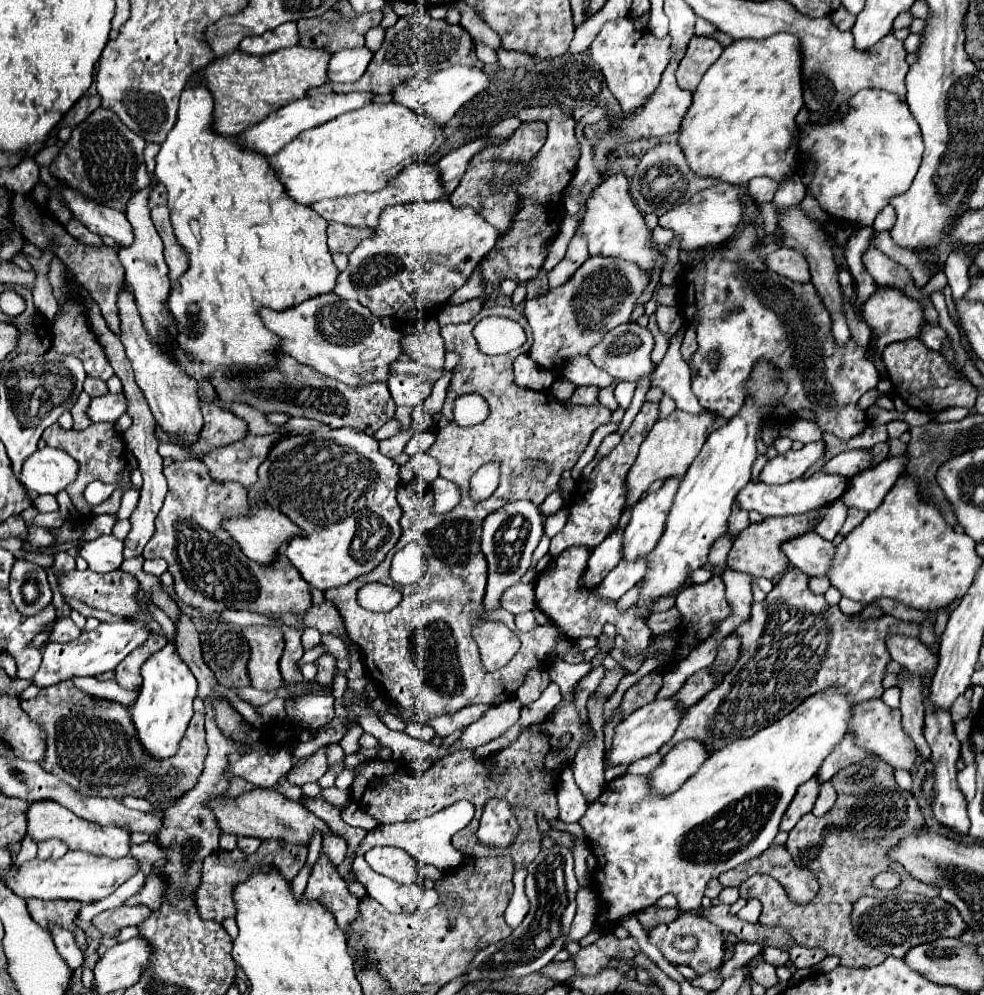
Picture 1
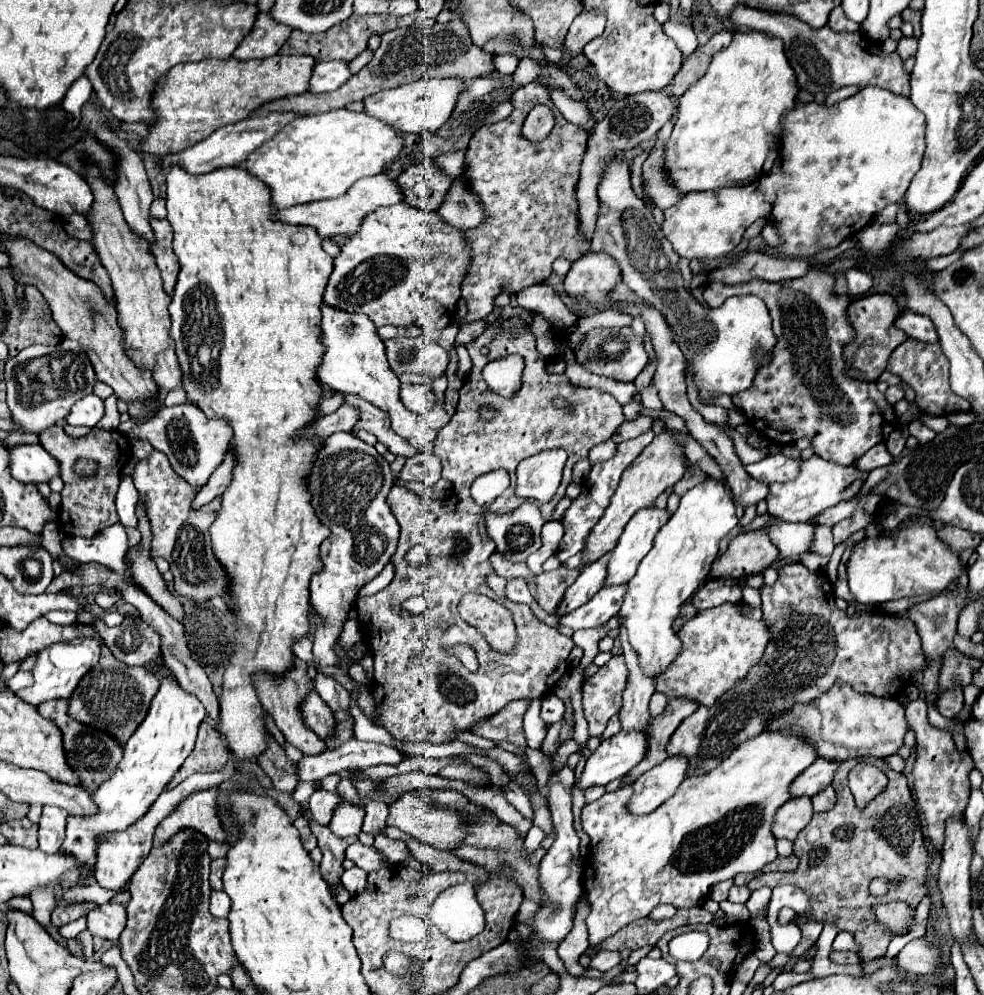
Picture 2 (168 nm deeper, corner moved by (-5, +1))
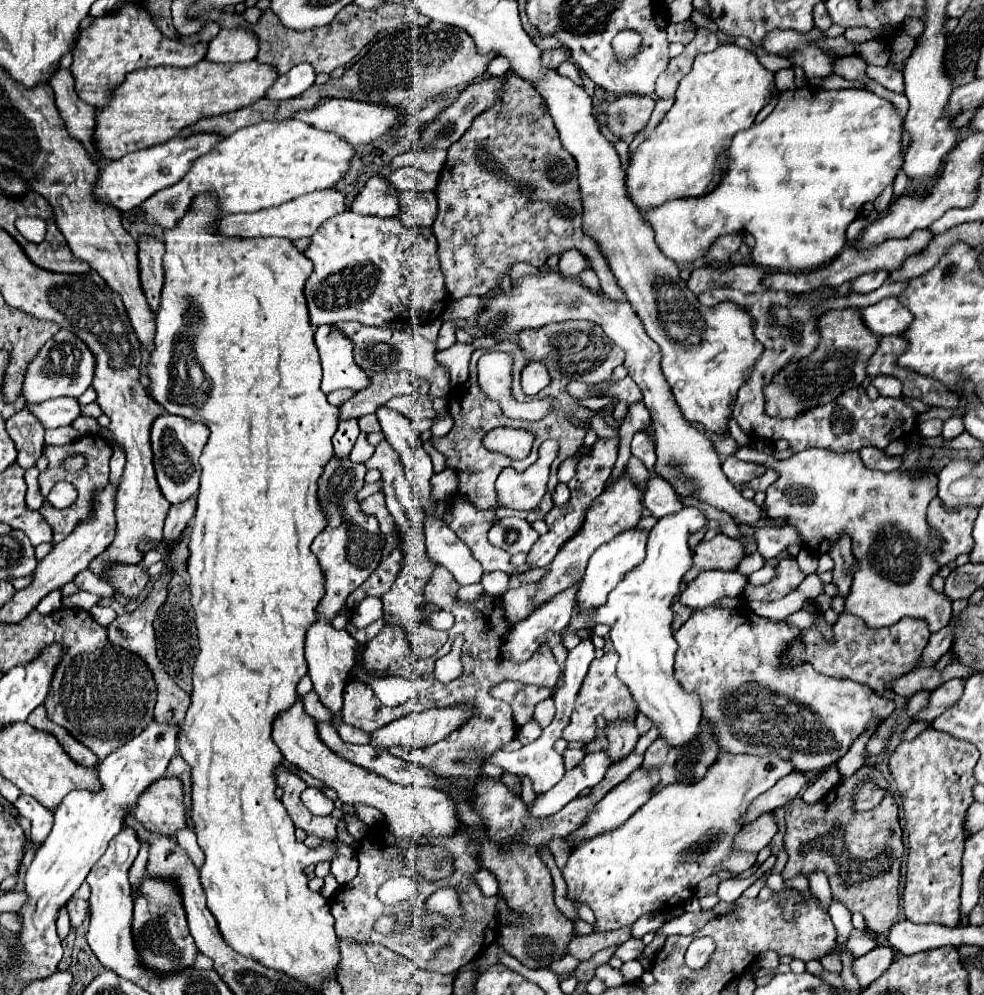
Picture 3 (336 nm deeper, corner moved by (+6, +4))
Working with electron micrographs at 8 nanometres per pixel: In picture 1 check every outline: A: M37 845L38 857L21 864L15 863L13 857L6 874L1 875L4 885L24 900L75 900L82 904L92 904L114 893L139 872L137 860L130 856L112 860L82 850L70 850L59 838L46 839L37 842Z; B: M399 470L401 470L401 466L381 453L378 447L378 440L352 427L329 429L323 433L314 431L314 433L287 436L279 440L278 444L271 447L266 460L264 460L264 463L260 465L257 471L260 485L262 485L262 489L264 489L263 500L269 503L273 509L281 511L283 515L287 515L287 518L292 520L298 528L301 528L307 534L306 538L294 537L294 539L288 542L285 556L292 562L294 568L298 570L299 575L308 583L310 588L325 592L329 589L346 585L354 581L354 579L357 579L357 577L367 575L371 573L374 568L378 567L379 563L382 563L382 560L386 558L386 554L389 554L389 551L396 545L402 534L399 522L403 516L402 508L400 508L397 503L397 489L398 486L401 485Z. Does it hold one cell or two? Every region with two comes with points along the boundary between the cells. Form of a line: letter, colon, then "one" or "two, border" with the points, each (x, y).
A: two, border (68, 848), (58, 858), (37, 857)
B: one

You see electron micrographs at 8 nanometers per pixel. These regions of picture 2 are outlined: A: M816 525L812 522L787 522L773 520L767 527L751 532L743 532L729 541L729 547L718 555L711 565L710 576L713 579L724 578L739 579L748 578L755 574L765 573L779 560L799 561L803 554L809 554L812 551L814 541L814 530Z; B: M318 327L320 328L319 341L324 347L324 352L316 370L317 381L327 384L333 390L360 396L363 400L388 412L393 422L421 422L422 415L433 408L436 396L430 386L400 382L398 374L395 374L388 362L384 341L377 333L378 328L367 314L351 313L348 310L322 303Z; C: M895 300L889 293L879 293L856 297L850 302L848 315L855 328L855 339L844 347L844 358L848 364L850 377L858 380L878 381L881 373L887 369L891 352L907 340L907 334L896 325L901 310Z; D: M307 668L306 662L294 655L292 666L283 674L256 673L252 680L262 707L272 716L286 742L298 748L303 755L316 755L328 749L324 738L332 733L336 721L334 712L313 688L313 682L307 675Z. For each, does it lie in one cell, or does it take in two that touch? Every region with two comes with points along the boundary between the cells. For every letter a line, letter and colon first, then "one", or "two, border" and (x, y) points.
A: two, border (767, 527), (768, 537), (779, 552), (780, 558)
B: two, border (401, 382), (399, 384), (400, 401), (408, 409), (421, 415)
C: one
D: two, border (312, 687), (303, 696), (298, 706), (298, 713), (302, 723), (323, 739)

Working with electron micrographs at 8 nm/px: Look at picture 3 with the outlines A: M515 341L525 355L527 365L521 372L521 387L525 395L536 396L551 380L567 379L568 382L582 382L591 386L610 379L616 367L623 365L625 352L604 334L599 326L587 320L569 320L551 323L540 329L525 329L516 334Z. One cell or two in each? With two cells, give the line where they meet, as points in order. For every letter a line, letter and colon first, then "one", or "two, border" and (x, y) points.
A: two, border (527, 362), (539, 362), (551, 379)

